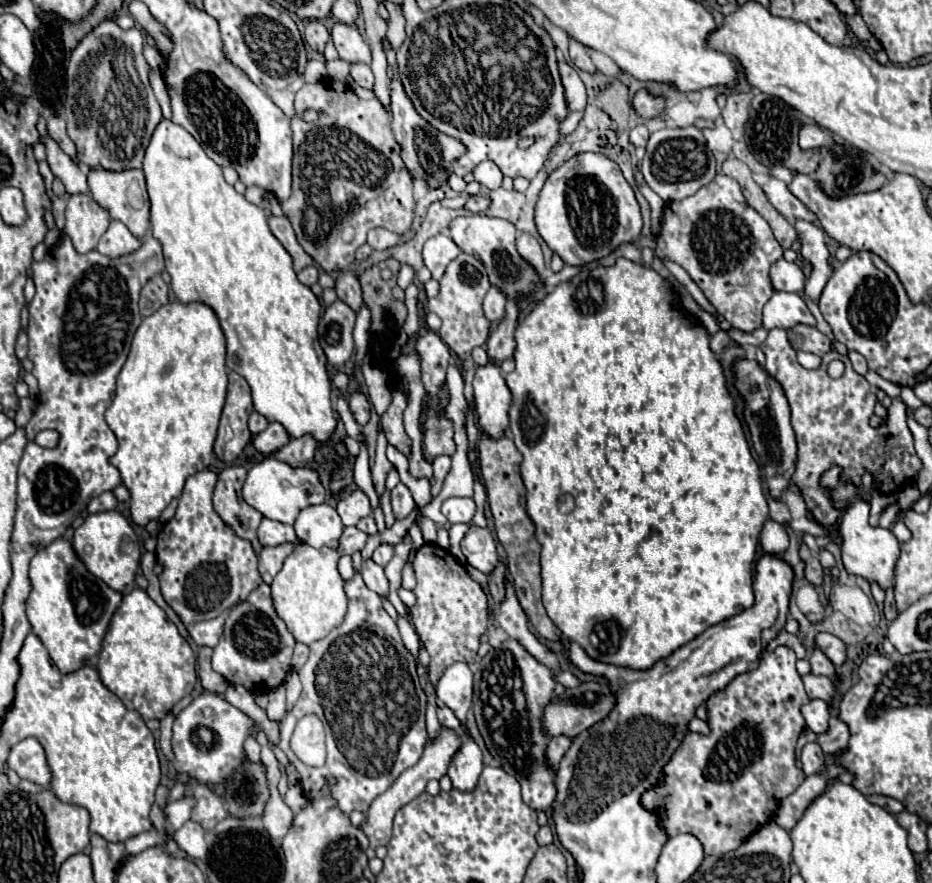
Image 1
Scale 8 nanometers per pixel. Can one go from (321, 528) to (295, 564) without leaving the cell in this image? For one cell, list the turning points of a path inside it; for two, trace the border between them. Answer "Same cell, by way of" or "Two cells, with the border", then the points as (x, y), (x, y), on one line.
Two cells, with the border (299, 542), (307, 543), (309, 546), (315, 548), (329, 547), (333, 548), (333, 550), (339, 550), (340, 539), (345, 527)

